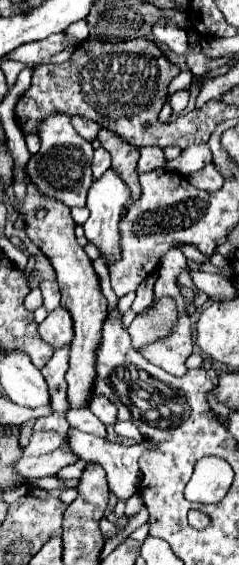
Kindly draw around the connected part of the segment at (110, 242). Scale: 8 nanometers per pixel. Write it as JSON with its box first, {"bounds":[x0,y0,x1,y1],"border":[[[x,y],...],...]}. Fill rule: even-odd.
{"bounds":[83,172,129,266],"border":[[[105,172],[101,180],[97,180],[91,190],[89,190],[89,196],[87,196],[87,208],[89,208],[89,218],[87,222],[83,224],[83,230],[85,230],[85,238],[97,246],[101,258],[105,260],[105,264],[109,266],[113,260],[117,260],[117,254],[119,254],[119,220],[121,220],[121,212],[123,212],[123,206],[125,202],[129,200],[129,186],[113,172]]]}

